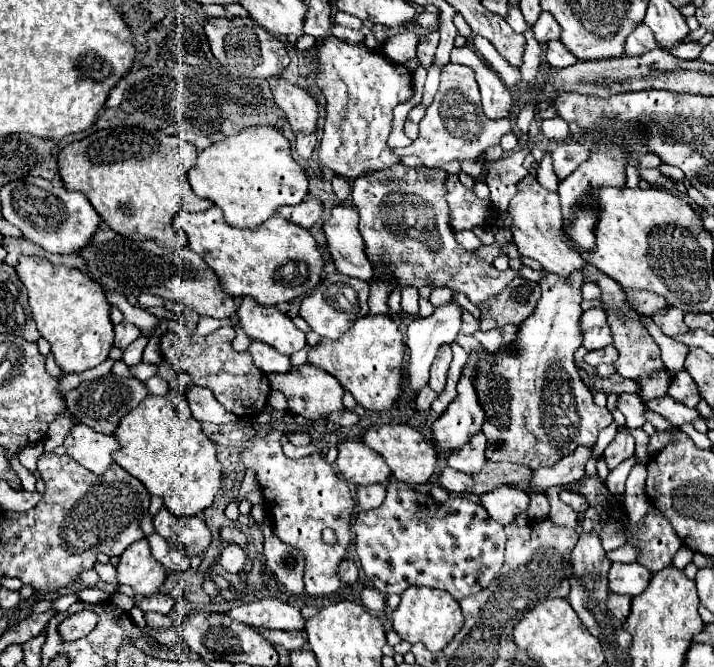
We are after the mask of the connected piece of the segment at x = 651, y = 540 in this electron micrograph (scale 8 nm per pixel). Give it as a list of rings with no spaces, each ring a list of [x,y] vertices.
[[[653,507],[649,509],[649,513],[645,517],[643,529],[633,527],[633,531],[635,531],[635,537],[639,539],[639,545],[643,551],[641,557],[637,559],[637,563],[645,565],[653,573],[669,567],[673,561],[673,555],[683,545],[679,541],[677,533],[671,529],[671,523],[663,517],[663,513],[659,513]]]

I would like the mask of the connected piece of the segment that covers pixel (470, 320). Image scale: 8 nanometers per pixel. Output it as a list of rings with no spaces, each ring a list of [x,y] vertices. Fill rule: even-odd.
[[[463,309],[463,313],[461,313],[461,321],[463,321],[463,325],[461,325],[461,333],[463,333],[463,335],[475,333],[477,327],[479,327],[479,321],[477,321],[467,309]]]

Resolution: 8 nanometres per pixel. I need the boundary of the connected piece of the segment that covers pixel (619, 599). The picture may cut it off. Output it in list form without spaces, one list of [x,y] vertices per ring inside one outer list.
[[[611,593],[609,595],[609,611],[619,621],[625,621],[627,615],[631,613],[631,597],[629,595],[619,595],[619,593]]]

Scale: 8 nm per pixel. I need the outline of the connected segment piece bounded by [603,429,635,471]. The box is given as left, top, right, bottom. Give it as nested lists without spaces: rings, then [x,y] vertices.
[[[619,429],[617,437],[609,443],[609,447],[605,449],[603,457],[605,457],[605,463],[607,463],[609,471],[611,471],[611,469],[615,469],[621,461],[633,457],[633,453],[635,453],[635,441],[633,441],[633,437],[631,437],[627,431],[621,431],[621,429]]]

